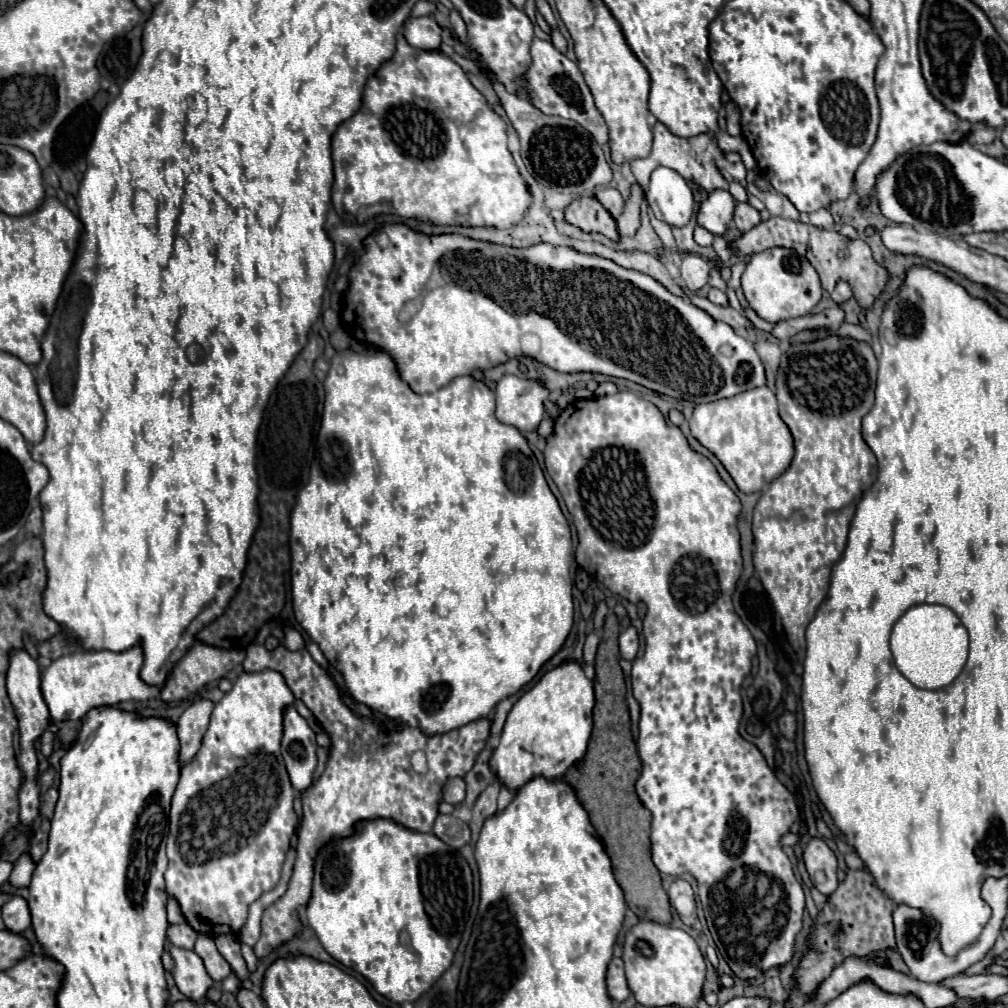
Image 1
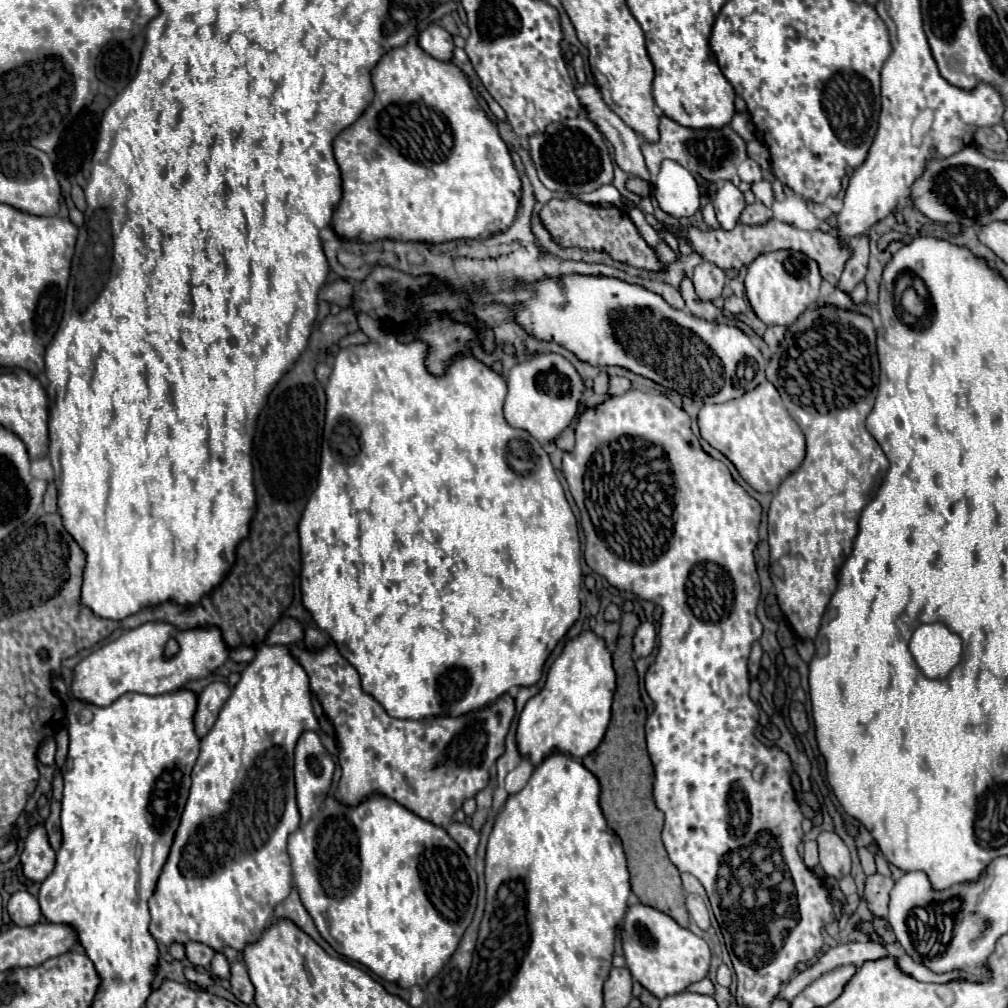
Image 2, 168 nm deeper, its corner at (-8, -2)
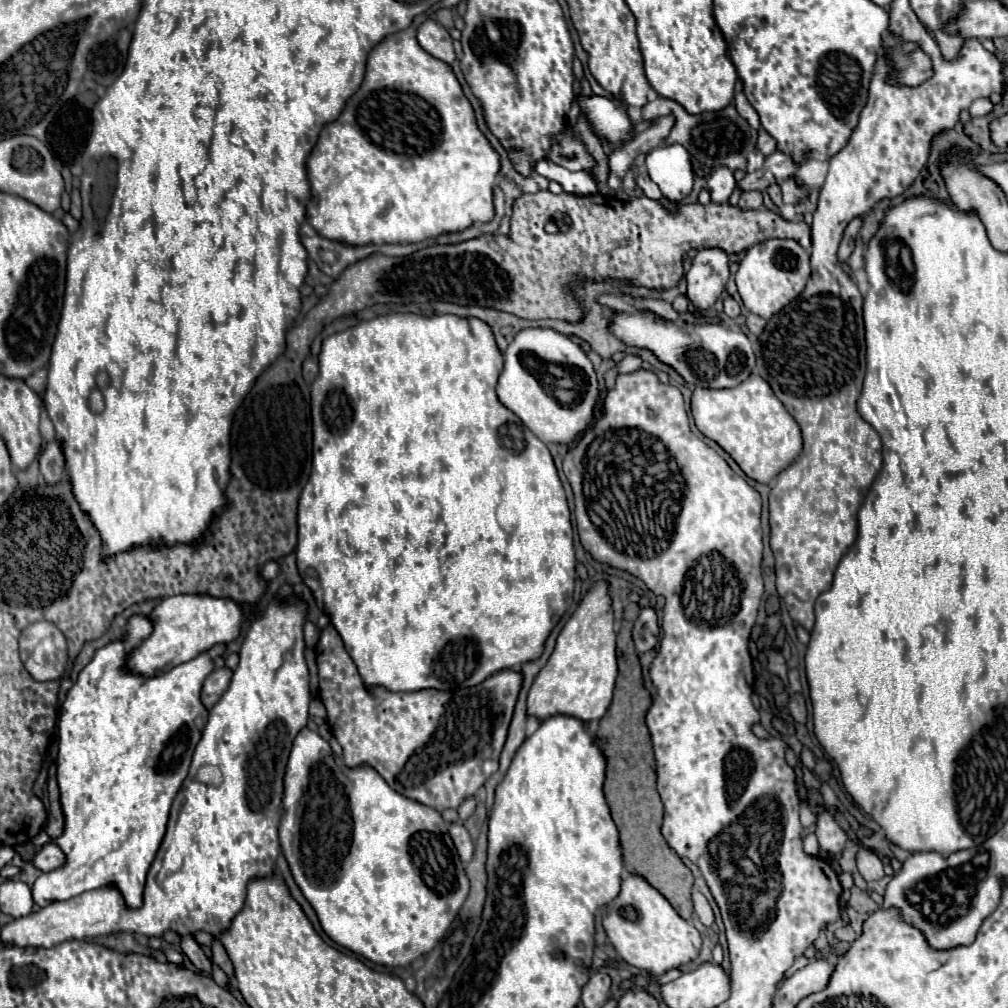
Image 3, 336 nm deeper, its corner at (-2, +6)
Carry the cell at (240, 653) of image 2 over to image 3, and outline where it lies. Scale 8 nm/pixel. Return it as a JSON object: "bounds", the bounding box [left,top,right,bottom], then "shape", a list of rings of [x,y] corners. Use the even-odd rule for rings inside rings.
{"bounds":[32,616,225,908],"shape":[[[146,616],[130,618],[124,638],[96,650],[92,662],[78,674],[76,684],[66,694],[58,720],[60,742],[56,760],[64,832],[54,840],[64,852],[66,862],[56,870],[44,872],[34,882],[32,898],[38,906],[48,906],[56,900],[70,900],[82,892],[106,886],[112,886],[122,894],[126,908],[142,906],[146,872],[162,842],[172,800],[188,776],[192,752],[208,718],[208,712],[200,702],[202,682],[212,672],[212,660],[225,652],[225,645],[218,644],[198,658],[184,662],[156,678],[124,672],[122,666],[126,662],[126,654],[148,634],[150,620]]]}

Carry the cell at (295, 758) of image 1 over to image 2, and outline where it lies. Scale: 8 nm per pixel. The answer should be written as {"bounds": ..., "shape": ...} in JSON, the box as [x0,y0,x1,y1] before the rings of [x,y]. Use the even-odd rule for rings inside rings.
{"bounds":[288,732,478,988],"shape":[[[304,732],[296,744],[294,752],[294,776],[296,776],[296,798],[298,798],[298,810],[300,810],[300,828],[288,836],[288,854],[292,860],[292,874],[294,882],[300,894],[300,900],[304,908],[310,912],[310,916],[316,922],[316,928],[320,930],[322,938],[342,956],[360,962],[368,970],[372,970],[376,976],[396,982],[402,988],[412,988],[412,986],[426,986],[450,960],[454,954],[464,930],[472,922],[474,908],[476,908],[476,896],[478,896],[478,884],[476,884],[476,872],[470,866],[468,856],[462,852],[462,848],[448,836],[448,832],[416,814],[412,814],[408,808],[400,806],[396,800],[384,796],[384,794],[370,794],[366,800],[362,800],[358,806],[346,806],[340,800],[336,800],[330,792],[332,786],[332,776],[334,776],[334,760],[330,758],[328,750],[322,746],[320,738],[316,732]]]}

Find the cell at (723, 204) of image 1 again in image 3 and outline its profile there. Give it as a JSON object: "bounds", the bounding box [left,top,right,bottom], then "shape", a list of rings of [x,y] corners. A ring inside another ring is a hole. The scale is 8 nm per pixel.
{"bounds":[708,166,736,204],"shape":[[[720,166],[718,170],[714,170],[712,176],[708,178],[708,192],[714,204],[726,204],[734,188],[736,188],[736,182],[734,182],[732,170],[726,166]]]}

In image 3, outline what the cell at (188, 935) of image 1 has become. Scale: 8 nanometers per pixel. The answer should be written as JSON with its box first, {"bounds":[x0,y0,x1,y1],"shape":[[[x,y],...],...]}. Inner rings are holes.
{"bounds":[180,934,212,974],"shape":[[[192,934],[182,936],[182,940],[180,940],[180,948],[182,948],[182,952],[190,958],[190,962],[192,962],[198,970],[208,972],[208,974],[212,972],[212,964],[210,964],[210,960],[206,958],[204,950],[200,948],[200,944],[194,940],[194,936],[192,936]]]}

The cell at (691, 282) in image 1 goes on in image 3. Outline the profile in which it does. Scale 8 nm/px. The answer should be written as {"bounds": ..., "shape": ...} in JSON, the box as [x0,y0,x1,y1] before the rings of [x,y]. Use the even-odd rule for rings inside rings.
{"bounds":[686,250,728,310],"shape":[[[698,250],[692,268],[686,272],[690,302],[700,310],[708,310],[720,298],[728,276],[728,254],[724,250]]]}

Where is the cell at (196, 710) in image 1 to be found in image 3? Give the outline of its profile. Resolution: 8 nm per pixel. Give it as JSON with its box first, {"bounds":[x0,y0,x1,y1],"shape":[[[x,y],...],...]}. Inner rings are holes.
{"bounds":[202,668,232,710],"shape":[[[220,668],[220,670],[214,670],[212,674],[208,674],[208,678],[204,680],[204,686],[202,686],[202,704],[206,710],[210,710],[214,706],[214,702],[218,702],[218,698],[224,694],[226,686],[230,684],[230,678],[232,678],[232,672],[226,668]]]}

